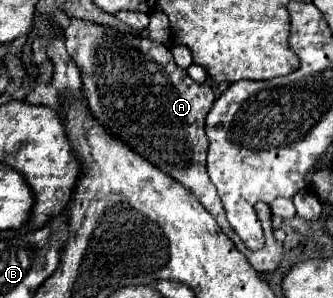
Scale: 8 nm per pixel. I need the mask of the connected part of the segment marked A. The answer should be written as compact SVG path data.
M70 22L66 28L66 50L80 70L88 108L92 116L96 116L98 124L114 140L124 142L136 154L144 156L150 164L188 188L202 202L202 206L216 216L222 232L234 242L234 246L250 260L256 270L274 272L284 258L284 242L278 242L272 234L270 208L264 202L256 202L256 214L262 222L266 246L258 252L252 252L242 244L226 220L222 200L206 172L208 140L204 134L204 118L216 98L210 82L196 84L188 72L174 62L166 44L150 38L140 38L134 32L120 32L118 28L98 26L92 22Z

